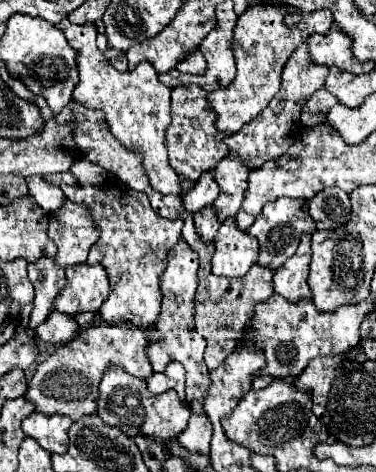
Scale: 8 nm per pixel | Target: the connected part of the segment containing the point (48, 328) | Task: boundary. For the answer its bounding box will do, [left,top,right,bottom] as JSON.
[36,311,80,343]

